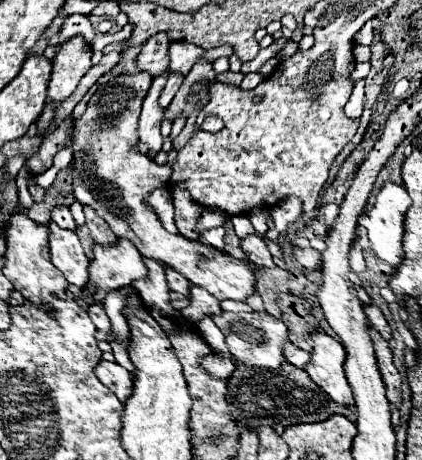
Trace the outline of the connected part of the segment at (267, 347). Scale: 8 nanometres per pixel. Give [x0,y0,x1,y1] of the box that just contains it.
[213,312,287,368]

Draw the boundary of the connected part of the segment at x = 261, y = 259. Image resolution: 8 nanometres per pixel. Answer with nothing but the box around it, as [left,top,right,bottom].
[241,234,275,268]

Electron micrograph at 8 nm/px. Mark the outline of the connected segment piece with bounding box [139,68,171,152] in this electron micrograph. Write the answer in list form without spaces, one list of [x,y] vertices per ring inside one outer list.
[[[167,68],[163,74],[153,78],[153,84],[149,88],[149,94],[145,96],[141,118],[139,118],[139,142],[145,142],[149,146],[149,150],[155,150],[155,152],[159,152],[163,146],[163,136],[161,136],[159,128],[161,128],[165,110],[159,106],[159,96],[167,84],[169,74],[171,74],[171,70]]]

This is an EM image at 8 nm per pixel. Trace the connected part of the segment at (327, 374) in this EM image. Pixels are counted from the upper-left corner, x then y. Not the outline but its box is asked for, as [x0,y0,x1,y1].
[305,332,355,406]

